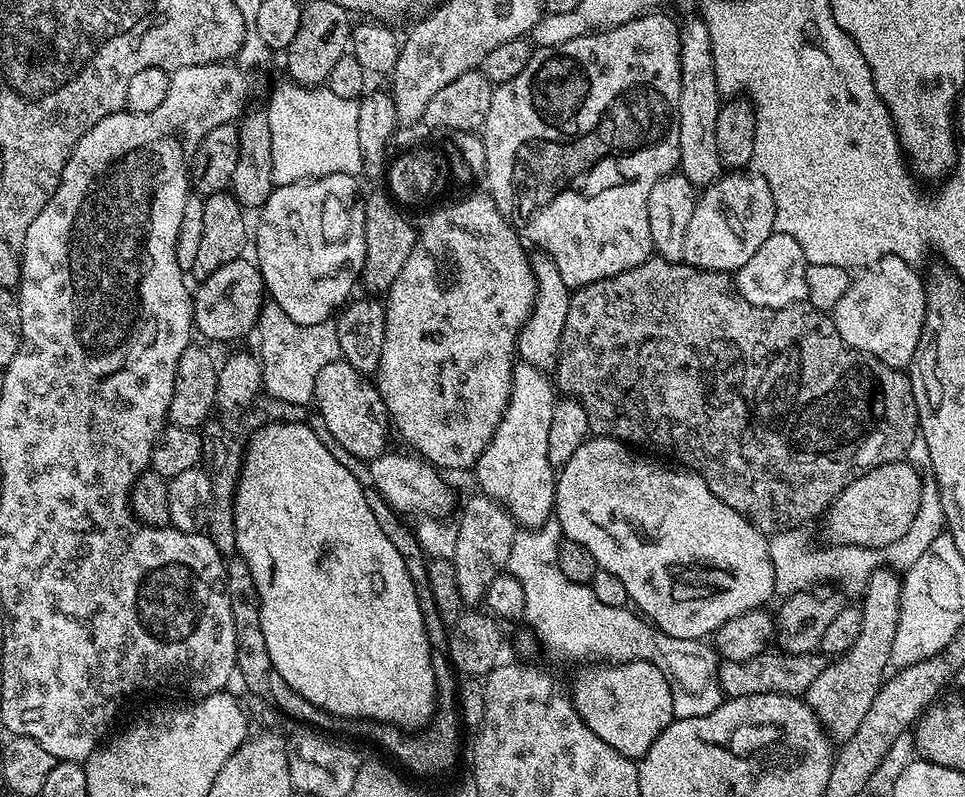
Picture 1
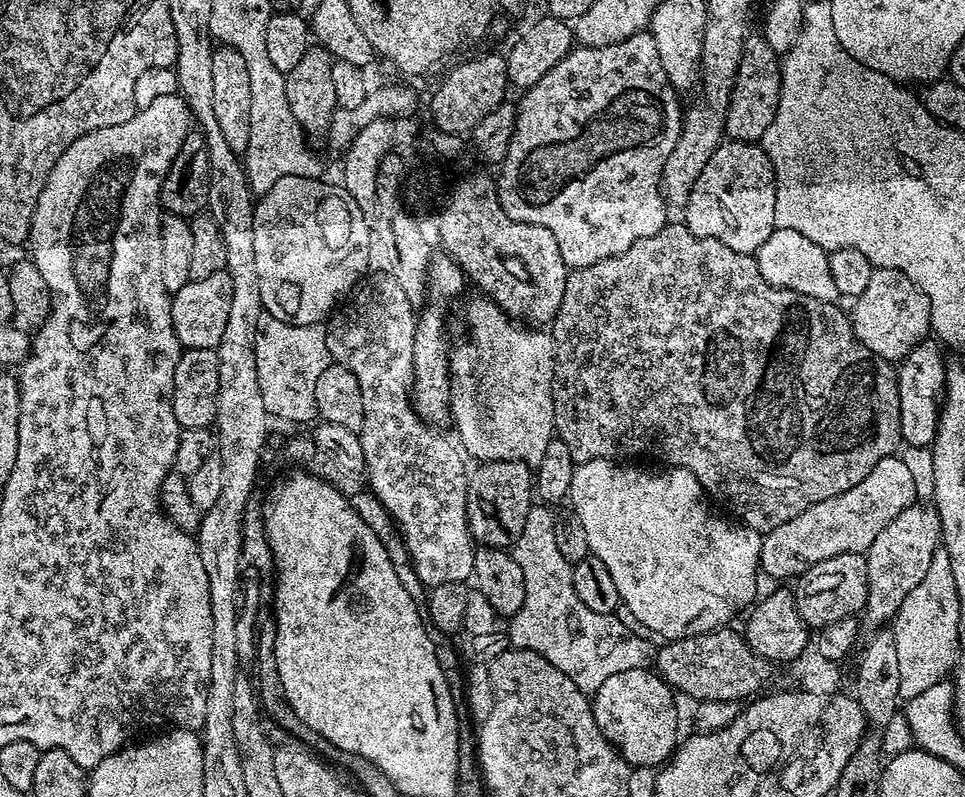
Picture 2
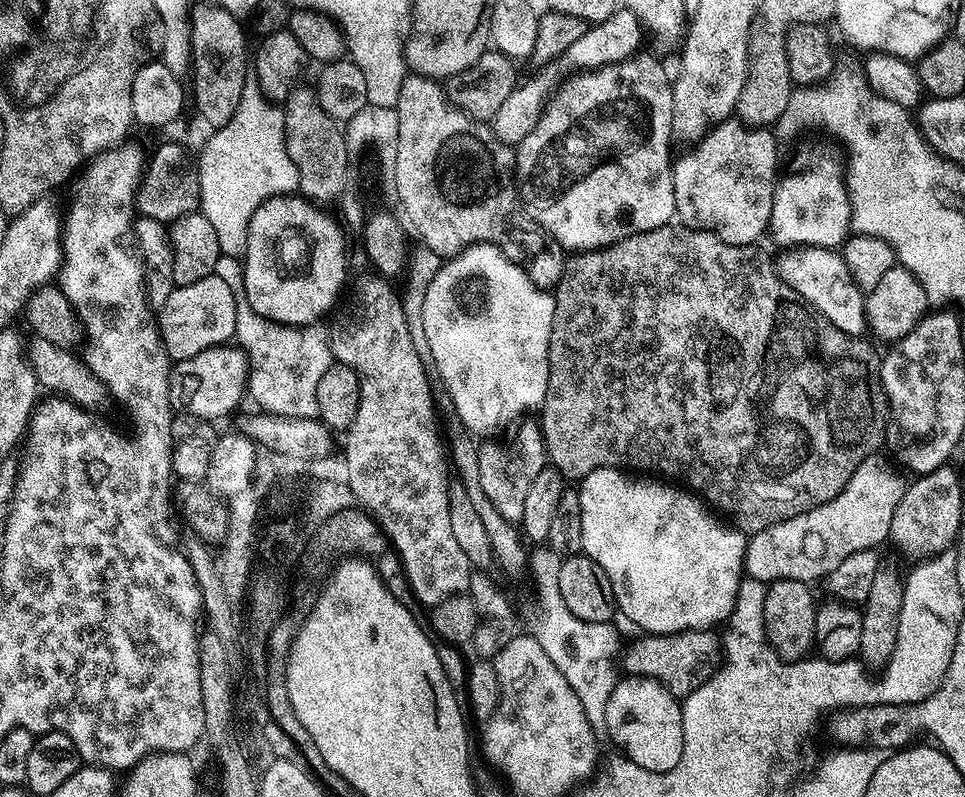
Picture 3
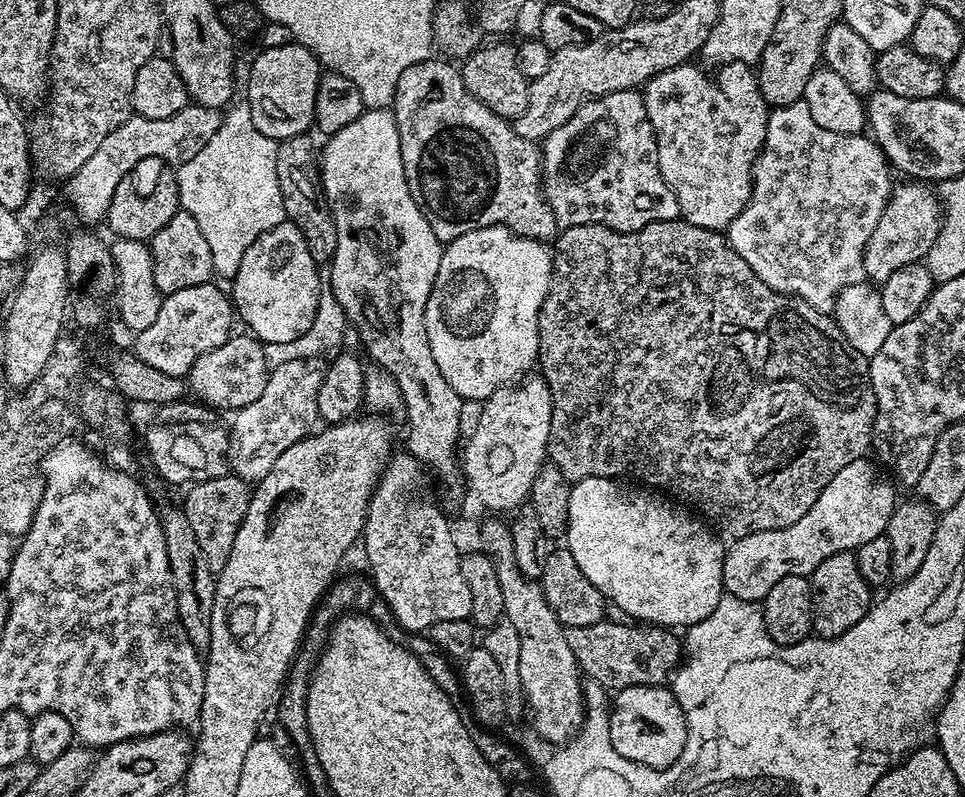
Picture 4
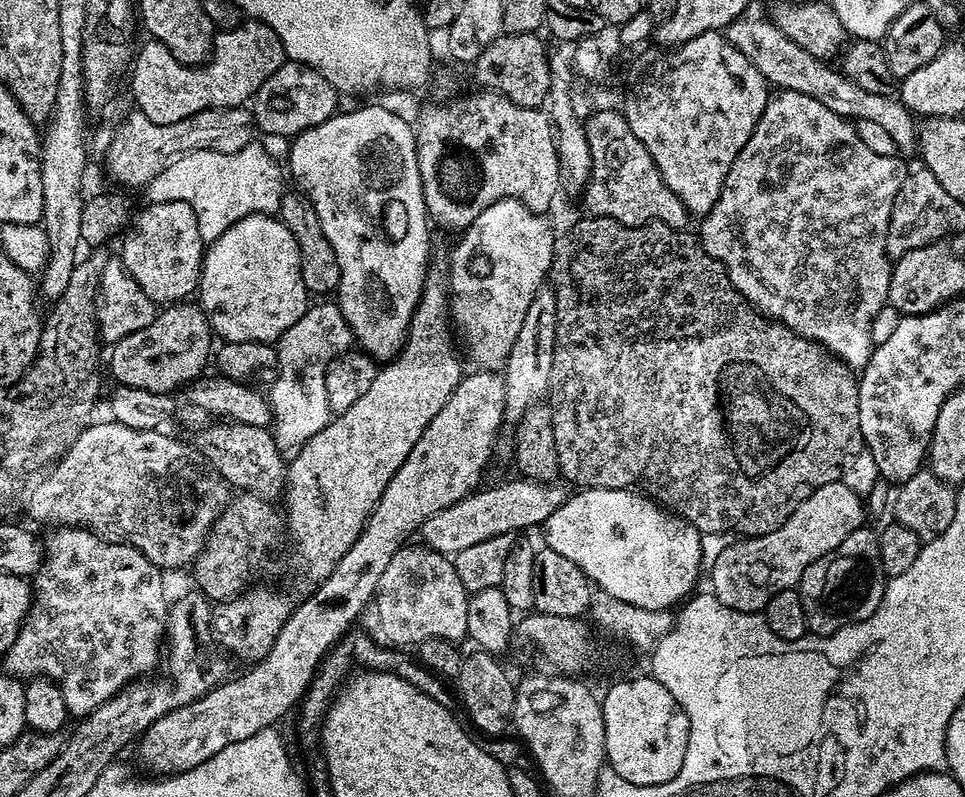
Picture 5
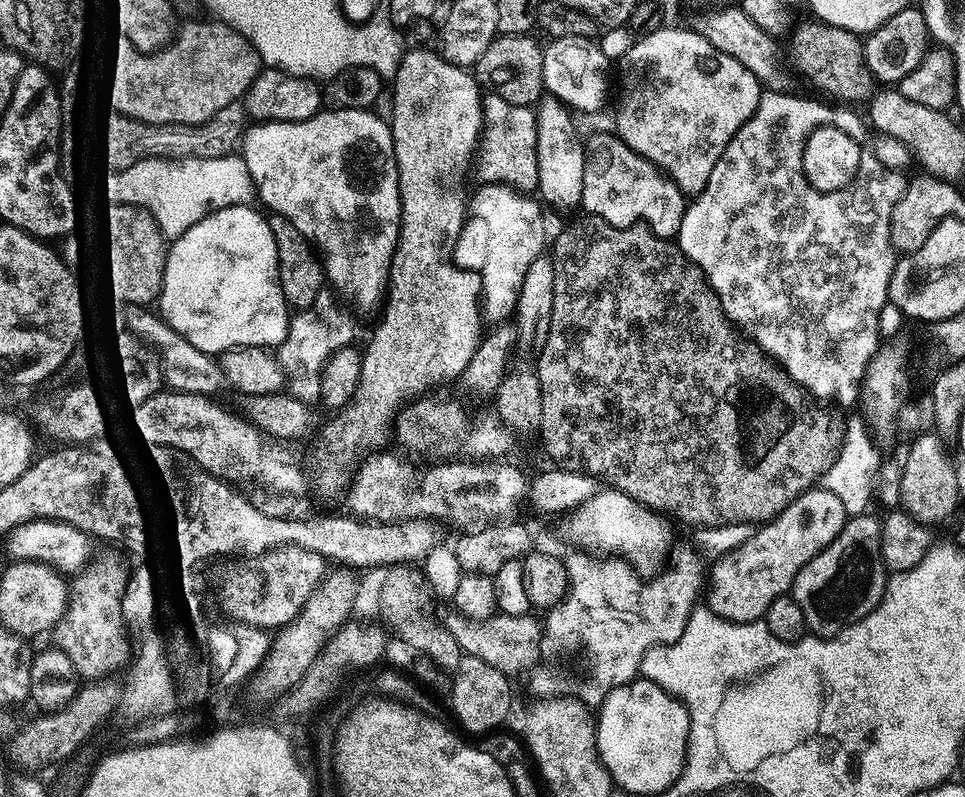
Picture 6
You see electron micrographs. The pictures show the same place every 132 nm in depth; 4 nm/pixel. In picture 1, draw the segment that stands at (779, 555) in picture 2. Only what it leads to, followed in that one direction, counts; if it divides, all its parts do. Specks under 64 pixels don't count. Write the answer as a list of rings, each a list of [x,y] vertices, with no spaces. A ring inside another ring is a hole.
[[[908,462],[878,466],[862,474],[862,478],[850,482],[850,486],[846,486],[844,493],[827,509],[831,539],[863,548],[888,548],[898,542],[906,530],[910,530],[925,498],[924,484]]]

